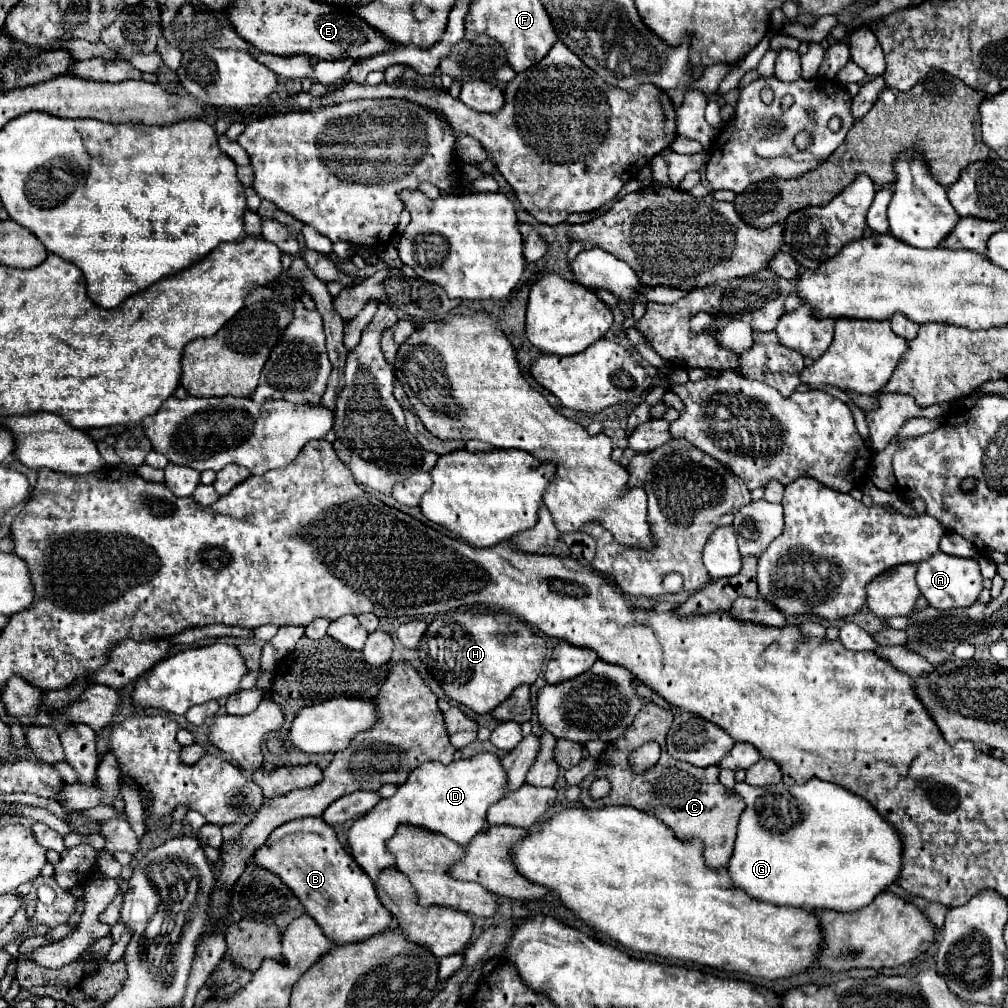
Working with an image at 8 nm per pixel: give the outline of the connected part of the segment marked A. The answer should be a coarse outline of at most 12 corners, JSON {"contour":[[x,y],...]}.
{"contour":[[936,552],[916,582],[938,610],[968,608],[982,592],[976,558]]}

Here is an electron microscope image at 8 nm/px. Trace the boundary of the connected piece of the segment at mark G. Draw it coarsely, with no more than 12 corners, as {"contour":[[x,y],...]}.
{"contour":[[818,778],[762,788],[728,870],[752,898],[852,912],[896,884],[900,834]]}

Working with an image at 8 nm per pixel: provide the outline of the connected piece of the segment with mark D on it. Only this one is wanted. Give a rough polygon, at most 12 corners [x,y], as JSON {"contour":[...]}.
{"contour":[[490,752],[424,762],[348,830],[348,854],[374,880],[386,842],[418,826],[466,846],[504,798]]}

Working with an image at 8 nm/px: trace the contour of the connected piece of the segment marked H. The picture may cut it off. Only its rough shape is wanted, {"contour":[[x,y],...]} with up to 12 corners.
{"contour":[[444,612],[418,656],[476,714],[534,684],[546,642],[510,612]]}

